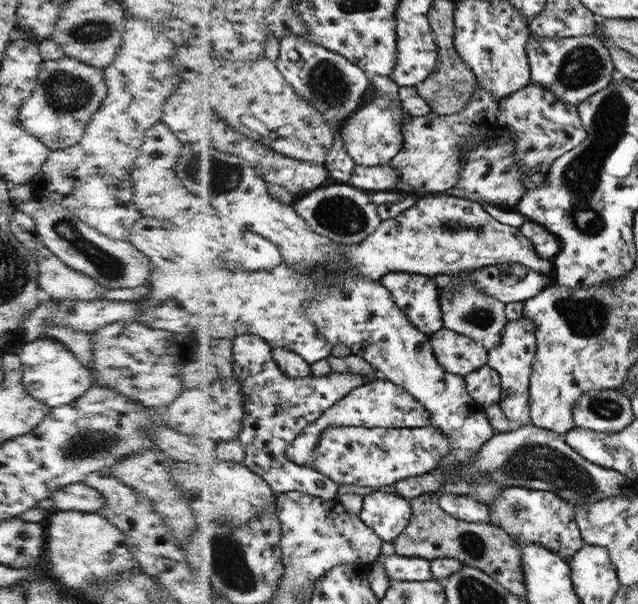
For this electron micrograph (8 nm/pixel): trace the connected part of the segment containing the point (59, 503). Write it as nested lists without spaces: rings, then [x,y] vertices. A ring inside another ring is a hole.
[[[85,482],[70,484],[50,493],[55,511],[76,510],[82,512],[99,512],[104,509],[104,498],[100,492]]]

